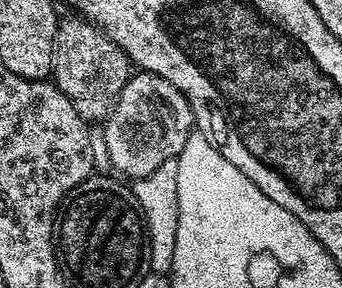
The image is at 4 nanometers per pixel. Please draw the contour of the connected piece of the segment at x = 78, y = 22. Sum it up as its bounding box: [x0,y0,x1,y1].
[51,17,133,121]

